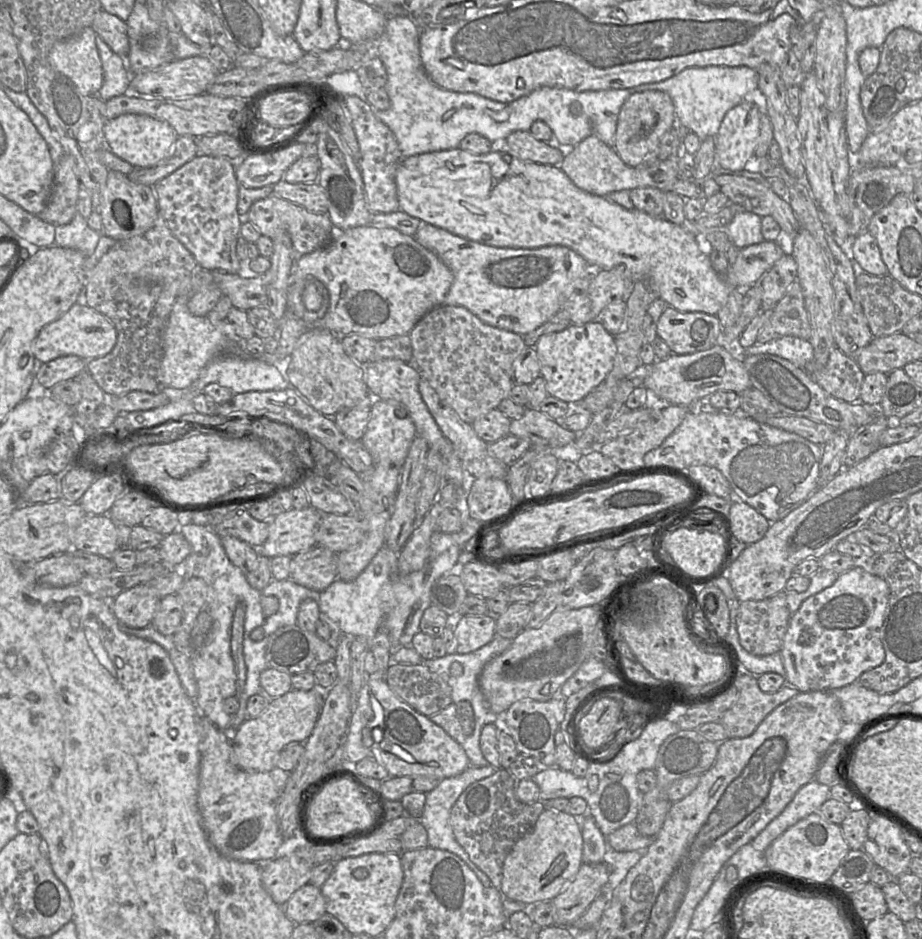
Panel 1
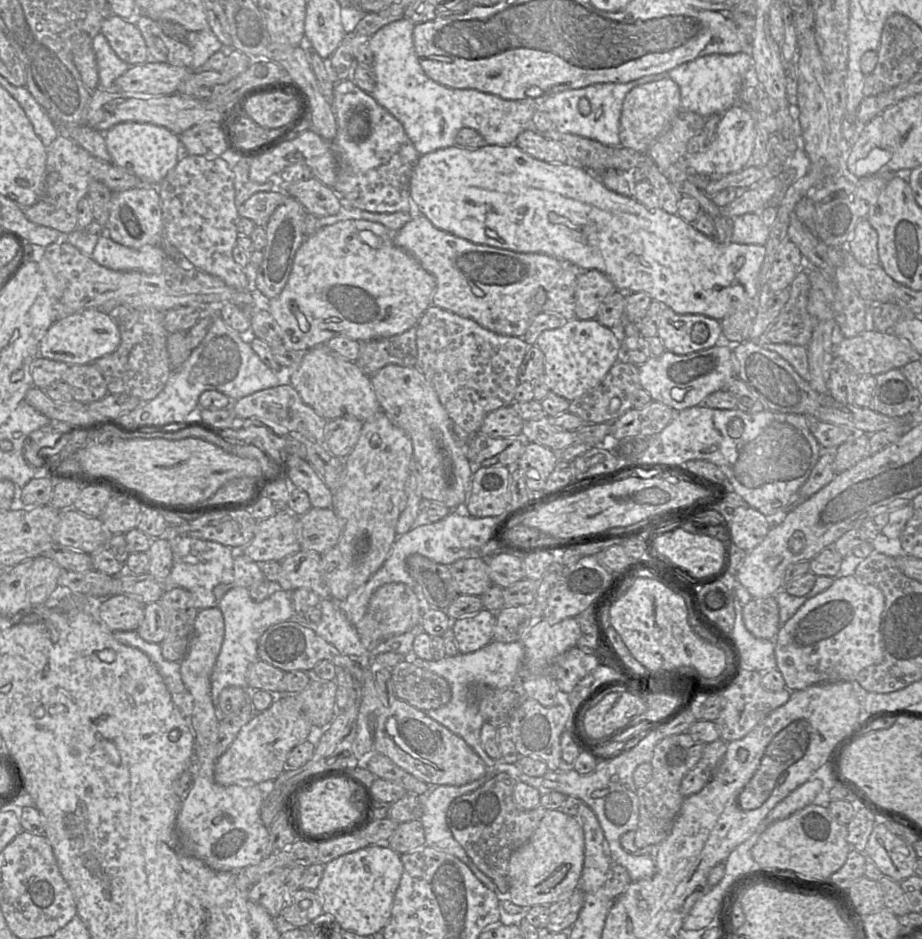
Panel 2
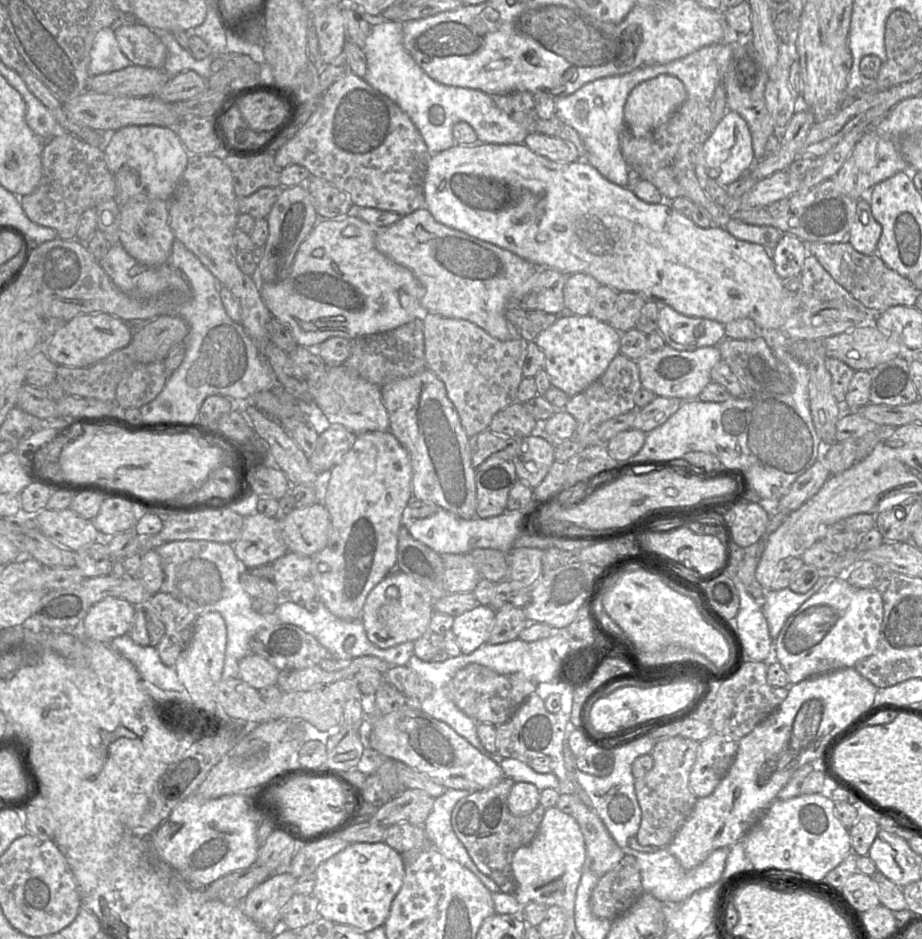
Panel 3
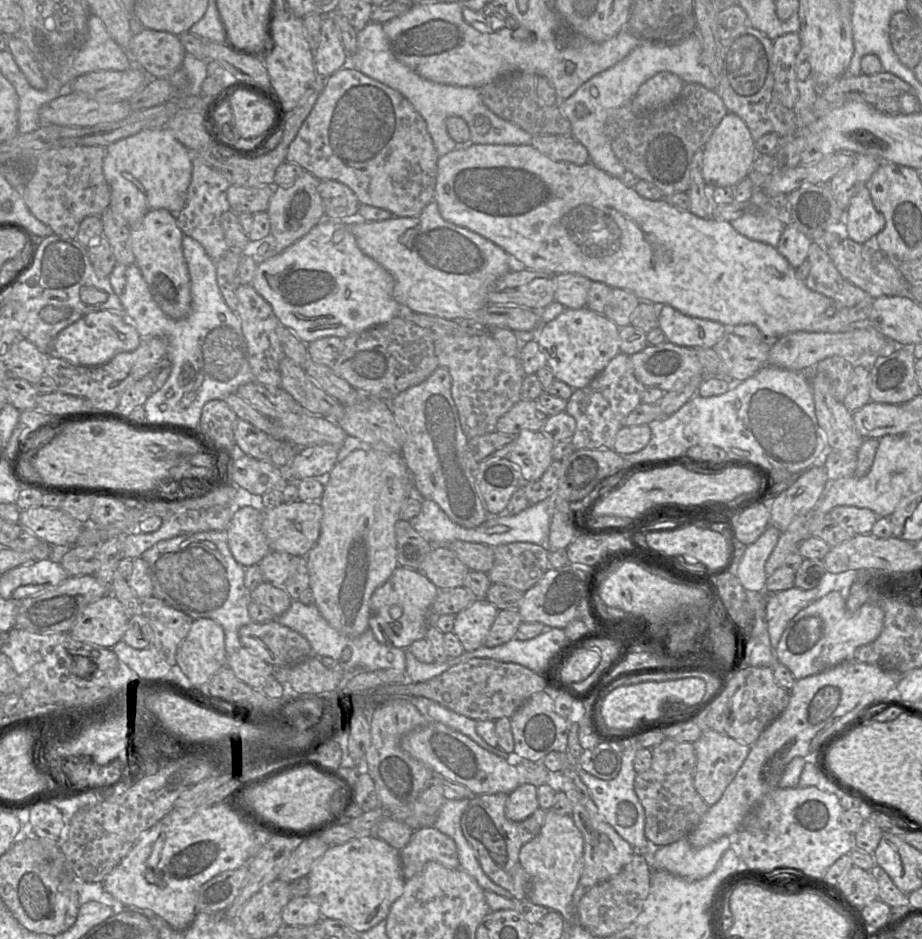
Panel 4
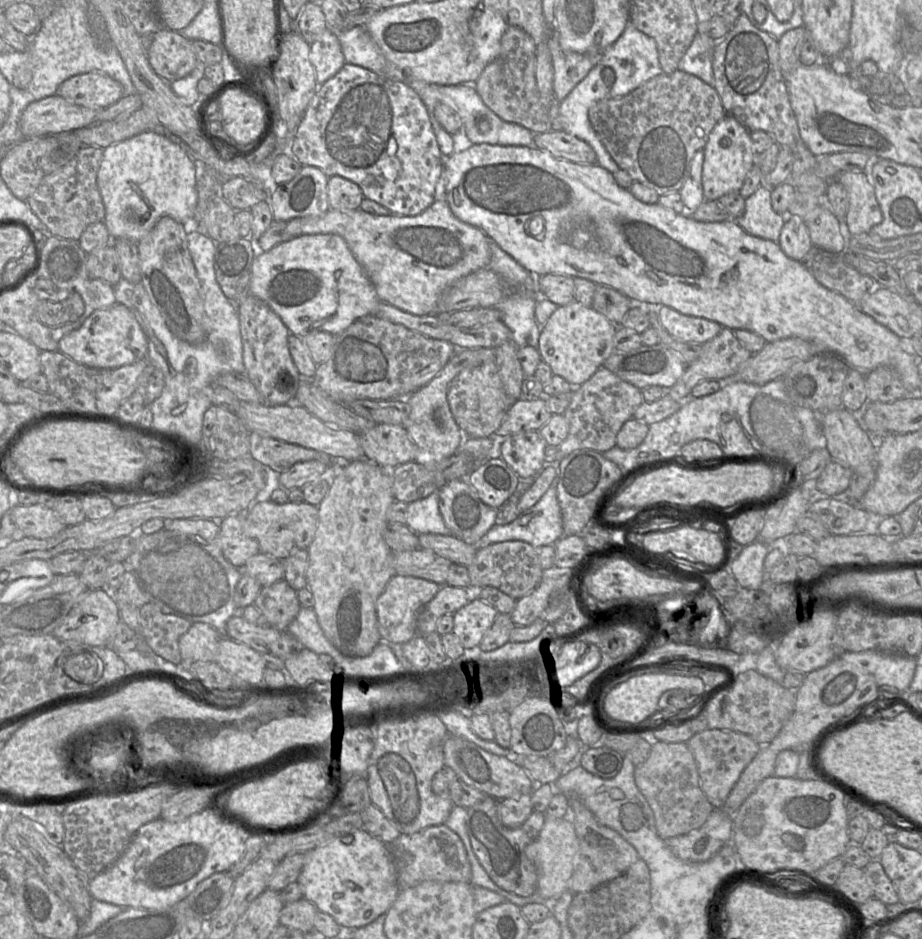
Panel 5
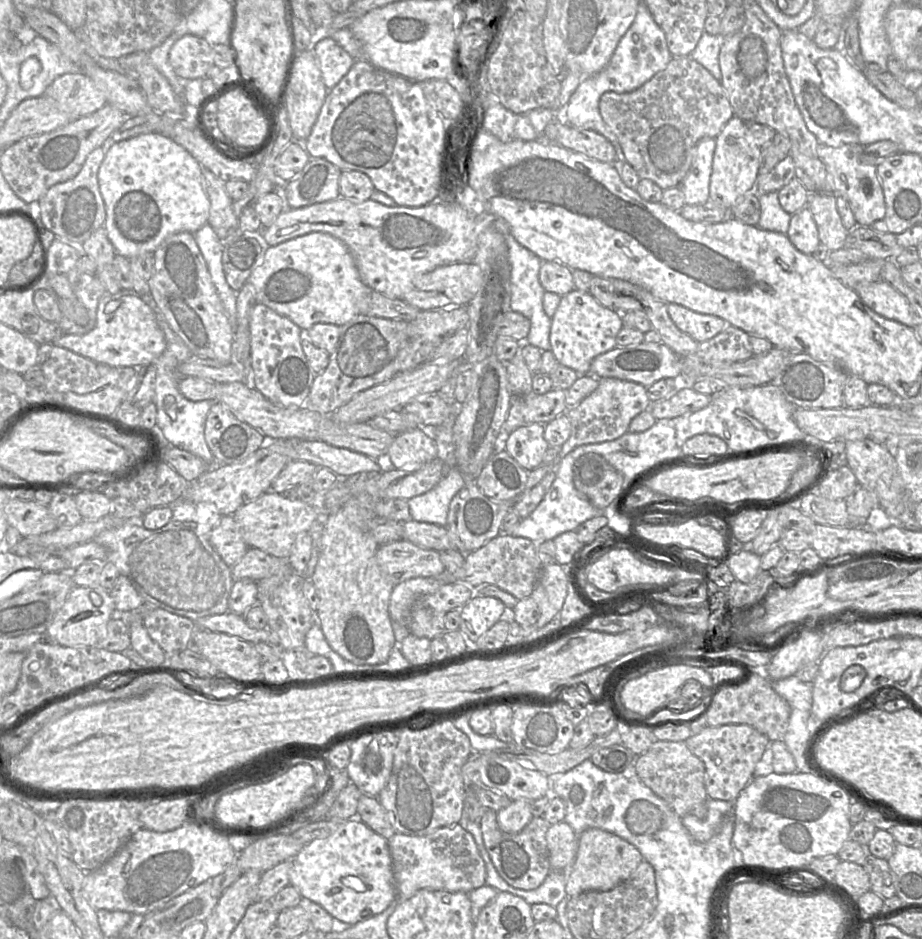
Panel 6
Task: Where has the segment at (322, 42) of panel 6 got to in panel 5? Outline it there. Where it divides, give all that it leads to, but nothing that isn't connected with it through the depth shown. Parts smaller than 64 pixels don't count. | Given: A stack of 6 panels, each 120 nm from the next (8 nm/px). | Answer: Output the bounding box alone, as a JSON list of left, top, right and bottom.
[310,29,346,85]

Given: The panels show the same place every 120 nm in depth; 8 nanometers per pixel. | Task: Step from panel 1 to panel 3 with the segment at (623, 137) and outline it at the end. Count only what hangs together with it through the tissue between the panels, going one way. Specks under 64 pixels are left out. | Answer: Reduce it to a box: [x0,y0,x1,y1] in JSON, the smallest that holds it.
[624,74,687,137]

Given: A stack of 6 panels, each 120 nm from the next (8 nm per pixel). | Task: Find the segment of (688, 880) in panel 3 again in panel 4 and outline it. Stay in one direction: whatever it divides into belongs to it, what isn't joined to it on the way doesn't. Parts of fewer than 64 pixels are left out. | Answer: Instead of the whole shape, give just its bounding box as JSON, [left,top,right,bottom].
[650,836,735,880]

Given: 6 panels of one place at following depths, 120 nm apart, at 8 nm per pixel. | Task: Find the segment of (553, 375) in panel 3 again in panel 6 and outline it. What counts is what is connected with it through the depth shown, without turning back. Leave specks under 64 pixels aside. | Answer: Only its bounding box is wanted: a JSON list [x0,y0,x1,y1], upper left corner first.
[550,289,623,375]

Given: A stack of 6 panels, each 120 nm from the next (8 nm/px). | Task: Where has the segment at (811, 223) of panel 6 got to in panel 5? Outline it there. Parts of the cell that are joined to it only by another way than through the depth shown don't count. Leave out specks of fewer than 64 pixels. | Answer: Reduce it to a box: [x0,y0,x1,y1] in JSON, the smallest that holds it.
[778,216,813,261]

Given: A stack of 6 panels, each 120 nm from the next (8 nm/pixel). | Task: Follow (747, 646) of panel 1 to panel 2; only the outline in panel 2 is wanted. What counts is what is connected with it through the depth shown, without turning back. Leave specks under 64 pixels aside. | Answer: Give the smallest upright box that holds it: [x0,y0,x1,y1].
[743,596,780,640]

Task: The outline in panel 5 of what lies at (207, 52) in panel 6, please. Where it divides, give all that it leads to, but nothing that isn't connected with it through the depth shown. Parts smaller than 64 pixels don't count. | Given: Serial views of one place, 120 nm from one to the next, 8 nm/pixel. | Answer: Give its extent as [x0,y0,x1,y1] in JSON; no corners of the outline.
[147,27,197,82]

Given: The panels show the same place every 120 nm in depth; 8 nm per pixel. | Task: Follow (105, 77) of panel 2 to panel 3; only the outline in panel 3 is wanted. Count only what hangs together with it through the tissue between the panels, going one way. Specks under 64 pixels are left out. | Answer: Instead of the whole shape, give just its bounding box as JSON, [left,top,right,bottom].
[88,27,134,77]

